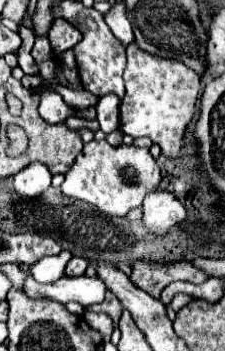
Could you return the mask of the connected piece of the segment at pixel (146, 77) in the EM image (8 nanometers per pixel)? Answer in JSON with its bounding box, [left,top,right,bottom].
[121,43,201,159]

